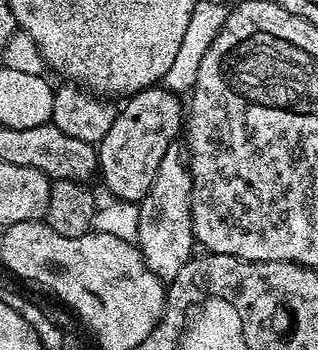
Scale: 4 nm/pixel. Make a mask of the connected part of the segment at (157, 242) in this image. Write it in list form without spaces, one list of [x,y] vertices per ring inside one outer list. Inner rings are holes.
[[[177,144],[168,147],[168,155],[160,162],[160,171],[156,171],[156,183],[147,191],[147,195],[138,205],[138,250],[142,252],[142,259],[146,266],[158,276],[162,282],[173,282],[174,277],[191,260],[196,249],[194,232],[192,231],[192,219],[190,218],[190,192],[192,191],[192,179],[190,178],[190,166],[183,150]]]

